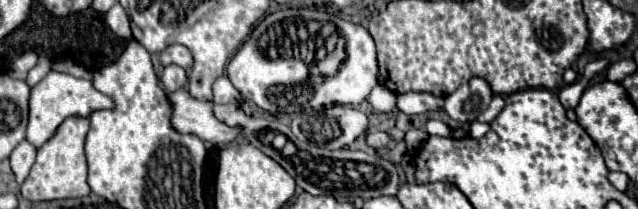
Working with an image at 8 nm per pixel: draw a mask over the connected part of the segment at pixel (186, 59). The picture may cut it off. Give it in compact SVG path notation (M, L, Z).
M169 45L163 53L161 53L161 63L163 65L179 65L183 69L189 69L193 65L193 57L191 57L191 51L183 45Z

